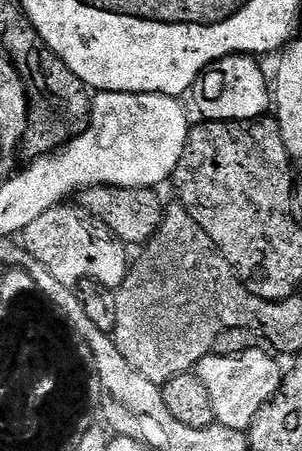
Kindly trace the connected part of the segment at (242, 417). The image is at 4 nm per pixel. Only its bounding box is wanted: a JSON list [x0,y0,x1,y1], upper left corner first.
[194,351,285,432]

